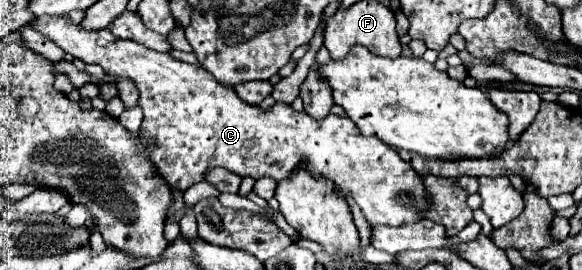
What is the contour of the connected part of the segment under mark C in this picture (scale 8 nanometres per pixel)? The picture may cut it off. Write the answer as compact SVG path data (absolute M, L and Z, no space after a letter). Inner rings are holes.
M48 16L48 18L34 18L30 22L34 30L50 38L56 46L60 46L66 54L72 54L74 58L80 58L86 64L100 64L106 74L112 74L116 78L130 78L136 82L140 90L138 104L144 110L144 122L142 122L142 136L146 140L156 140L156 146L150 148L152 160L156 168L160 170L162 178L182 192L186 192L192 184L198 184L204 180L206 172L212 168L226 168L238 176L252 176L252 178L264 178L270 176L274 180L288 178L292 170L300 162L308 162L310 174L326 176L330 178L342 196L350 194L354 202L360 206L362 214L366 216L368 224L388 224L388 226L400 226L404 222L420 220L426 210L426 190L418 178L418 174L404 162L396 150L380 142L378 138L366 138L356 130L356 124L348 116L334 116L316 122L314 118L308 118L304 112L294 112L288 104L274 104L272 110L262 112L258 106L244 106L240 98L236 98L236 92L212 78L210 72L206 72L200 66L186 64L180 60L174 60L170 54L156 54L154 50L148 50L132 40L116 38L108 28L104 30L84 30L80 24L74 24L70 16ZM400 192L410 194L414 198L412 206L402 206L398 202Z

